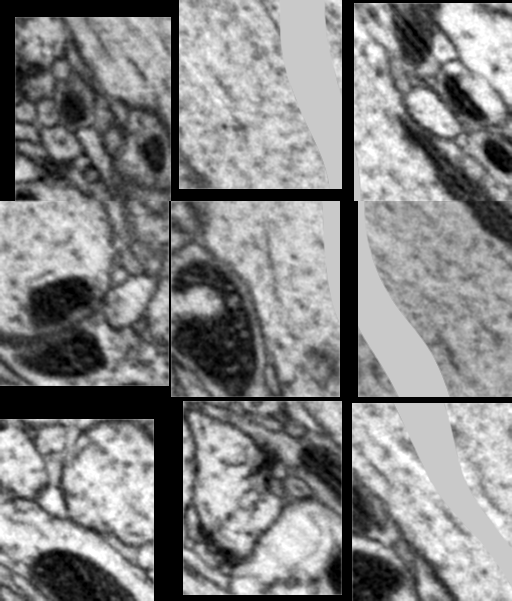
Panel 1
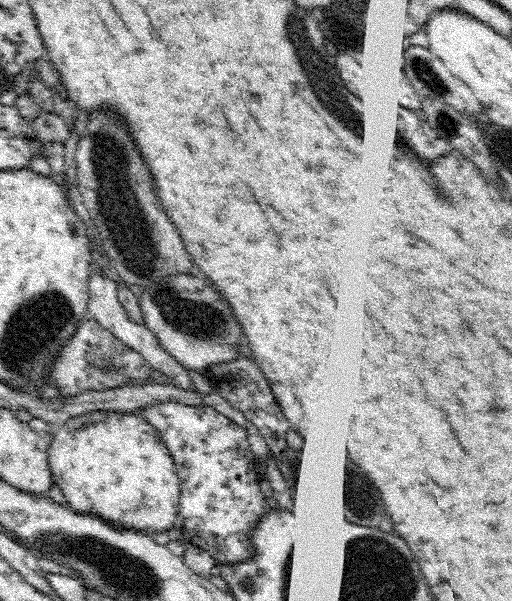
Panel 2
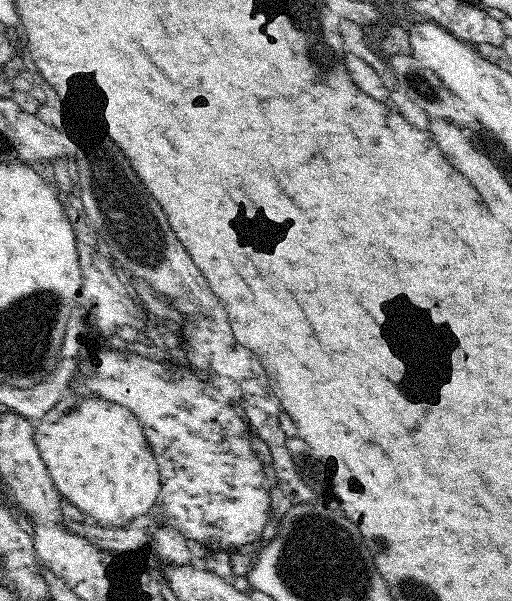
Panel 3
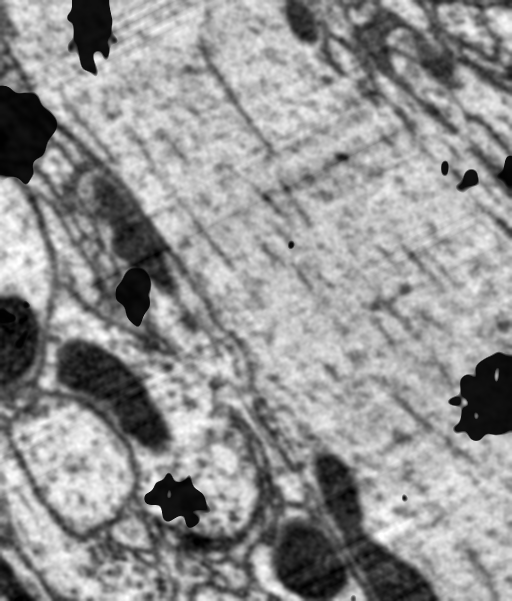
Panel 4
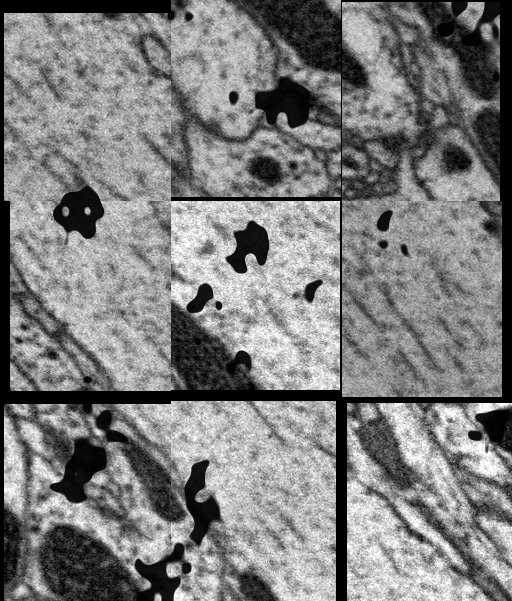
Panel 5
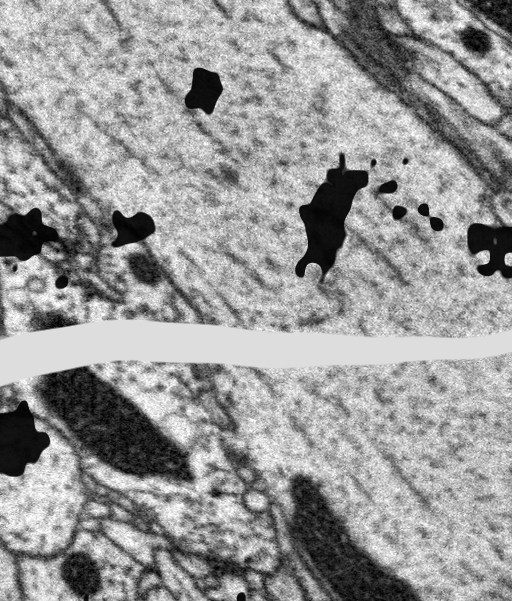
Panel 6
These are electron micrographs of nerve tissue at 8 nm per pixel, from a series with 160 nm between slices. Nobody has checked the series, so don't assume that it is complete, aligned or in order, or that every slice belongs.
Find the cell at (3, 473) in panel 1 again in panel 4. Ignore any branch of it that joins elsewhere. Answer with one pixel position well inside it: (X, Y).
(128, 597)

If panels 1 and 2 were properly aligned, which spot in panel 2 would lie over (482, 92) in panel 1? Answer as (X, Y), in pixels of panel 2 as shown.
(460, 84)

